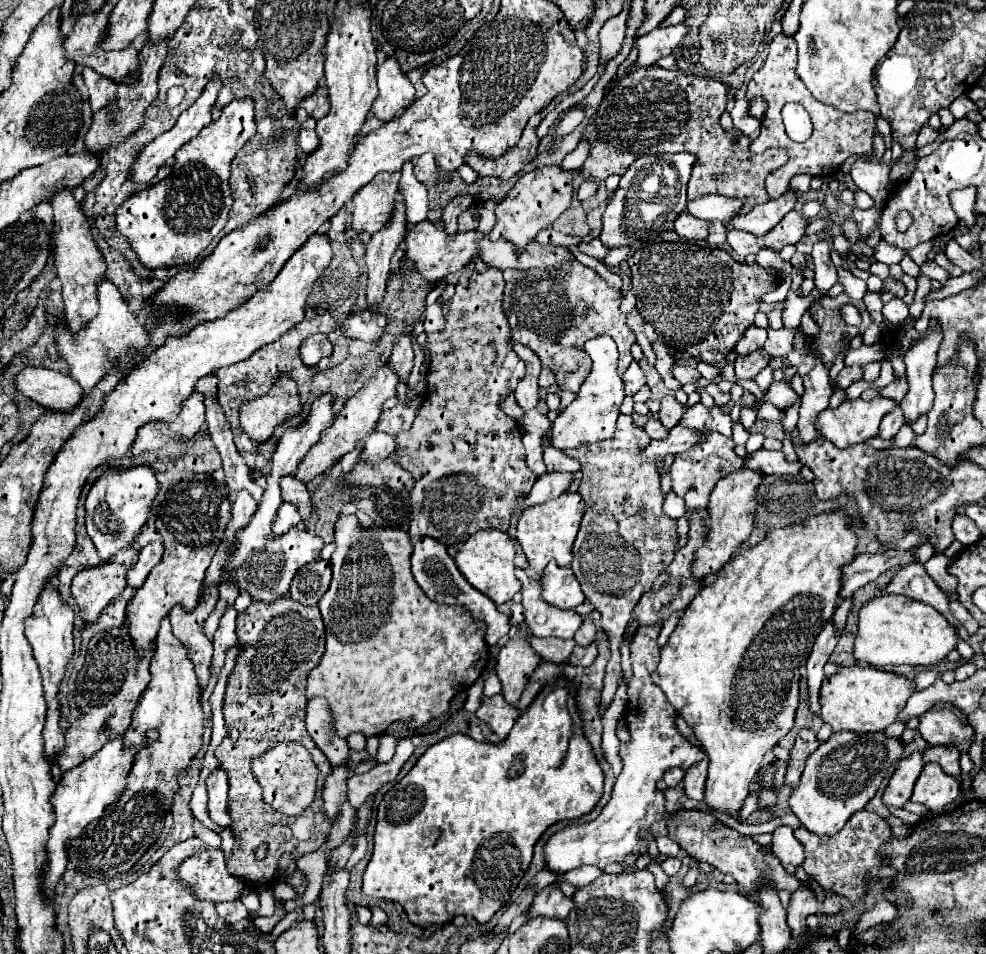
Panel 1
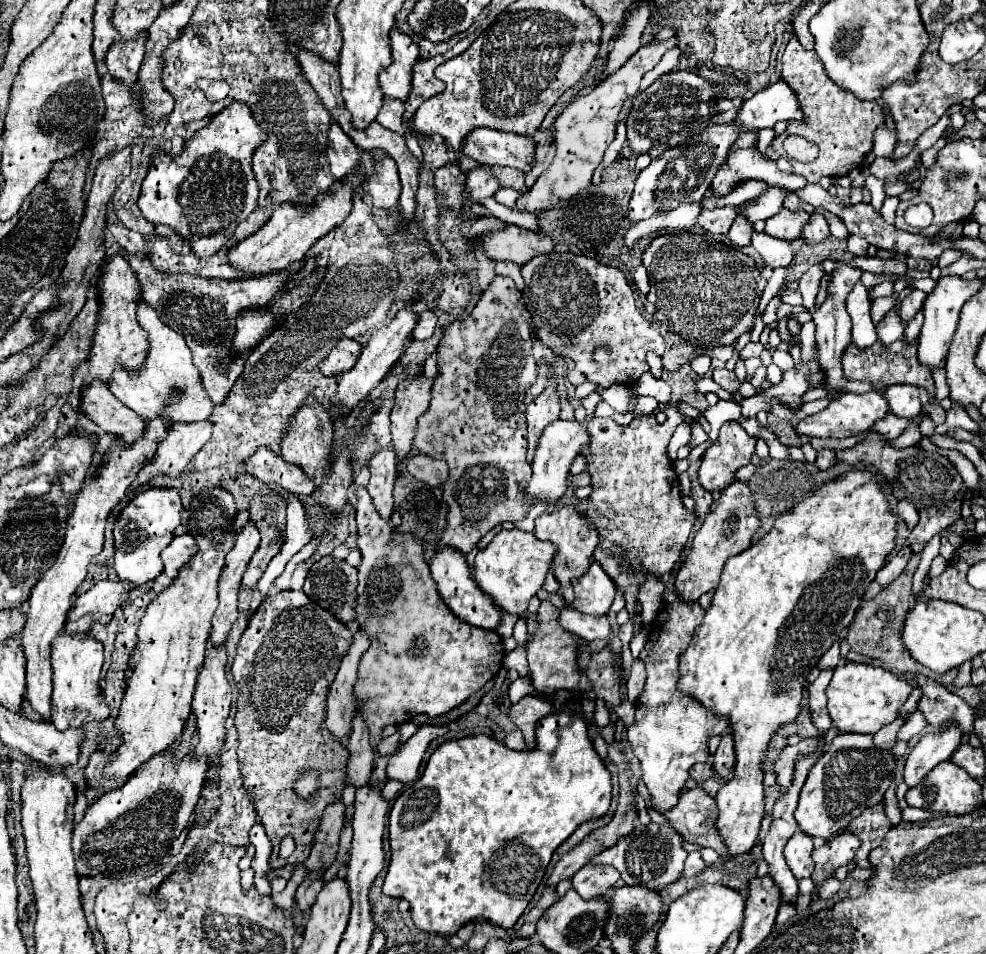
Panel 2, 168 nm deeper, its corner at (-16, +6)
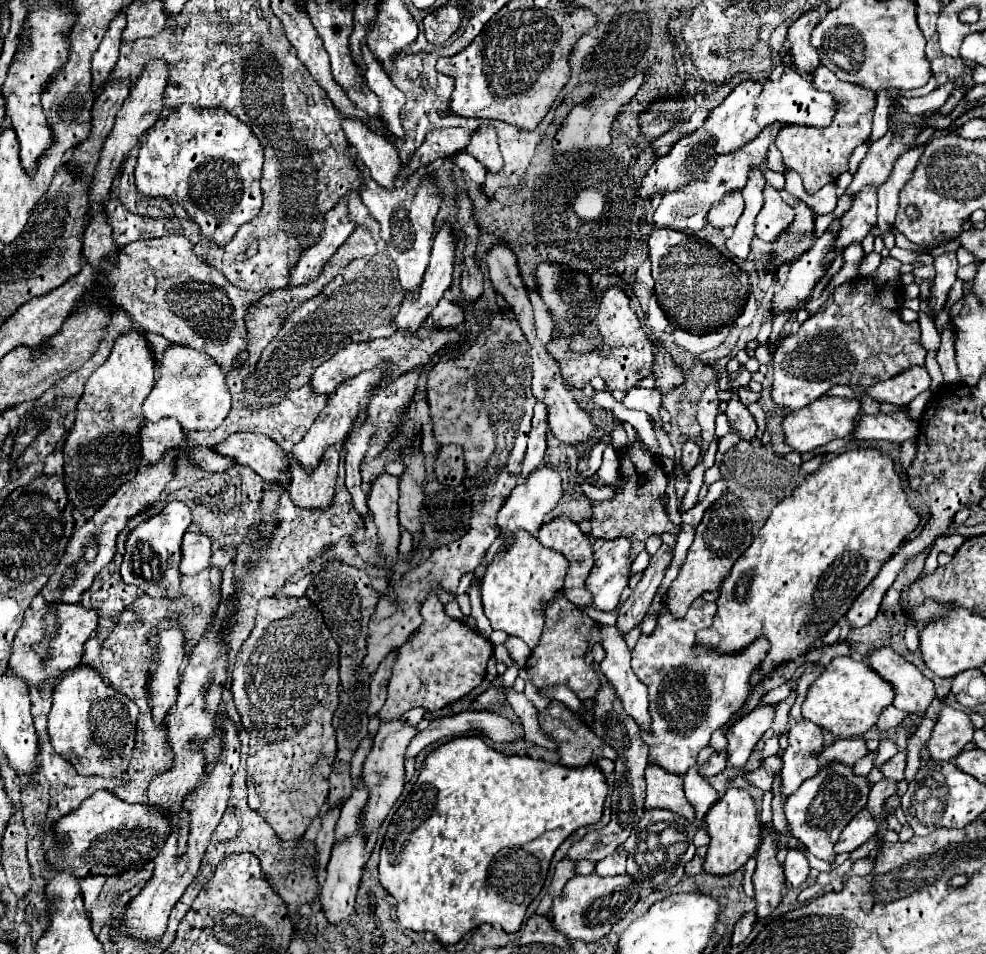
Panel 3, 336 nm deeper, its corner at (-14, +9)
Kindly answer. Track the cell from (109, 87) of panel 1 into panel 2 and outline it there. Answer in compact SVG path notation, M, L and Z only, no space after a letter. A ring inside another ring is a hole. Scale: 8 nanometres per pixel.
M146 35L132 41L116 41L106 53L108 75L126 87L136 83L136 75L144 59L144 41Z

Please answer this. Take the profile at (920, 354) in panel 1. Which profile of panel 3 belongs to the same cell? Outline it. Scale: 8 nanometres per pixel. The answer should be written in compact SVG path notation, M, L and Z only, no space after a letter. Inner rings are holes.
M944 252L942 256L938 256L934 260L934 268L936 268L936 278L934 278L932 290L930 290L932 292L930 310L934 314L938 314L946 304L948 290L952 288L954 276L956 276L956 270L958 270L958 262L954 258L954 252Z

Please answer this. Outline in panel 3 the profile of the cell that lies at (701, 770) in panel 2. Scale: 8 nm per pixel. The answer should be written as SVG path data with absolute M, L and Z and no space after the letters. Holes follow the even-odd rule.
M726 750L714 752L714 754L710 756L710 760L700 768L700 774L702 774L704 778L710 778L710 776L722 772L722 770L726 768L726 764L728 764L728 760L726 760Z

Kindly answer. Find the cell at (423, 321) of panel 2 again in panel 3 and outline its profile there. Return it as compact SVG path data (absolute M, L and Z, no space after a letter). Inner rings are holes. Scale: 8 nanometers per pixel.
M442 298L432 312L432 318L436 320L436 326L442 326L442 328L460 326L464 322L464 316L466 316L464 308L446 300L446 298Z

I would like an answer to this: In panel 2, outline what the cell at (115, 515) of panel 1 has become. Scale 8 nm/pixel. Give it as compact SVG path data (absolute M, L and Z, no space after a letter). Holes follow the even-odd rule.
M150 487L136 495L118 515L114 523L116 573L132 587L142 587L162 573L162 549L172 541L174 529L180 525L180 495L172 487Z

